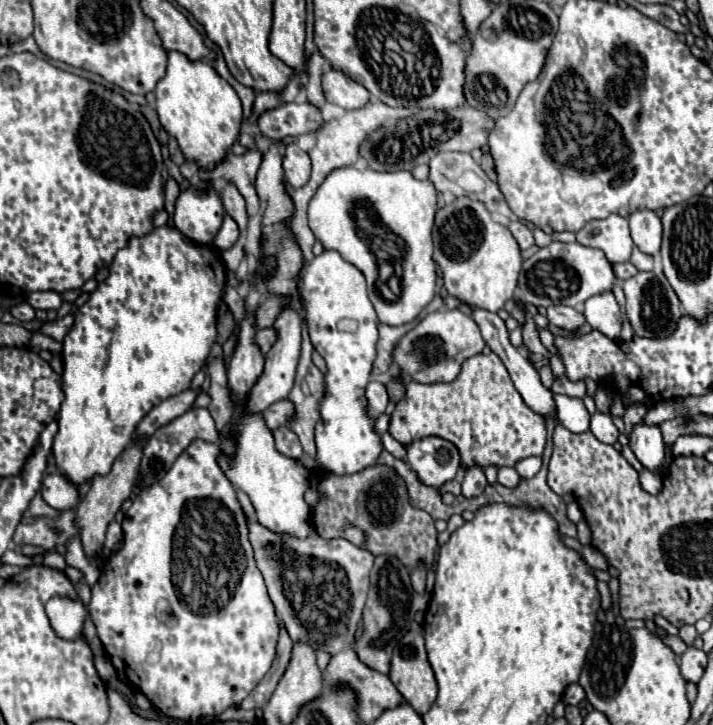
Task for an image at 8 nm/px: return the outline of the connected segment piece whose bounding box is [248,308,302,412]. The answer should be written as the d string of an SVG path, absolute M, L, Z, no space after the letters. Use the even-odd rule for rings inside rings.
M282 308L282 312L278 314L278 320L274 320L272 328L278 332L278 340L272 344L270 352L266 354L264 372L248 394L250 412L264 412L270 404L286 398L294 384L296 364L298 364L298 356L300 356L300 338L302 338L302 318L298 314L298 308Z

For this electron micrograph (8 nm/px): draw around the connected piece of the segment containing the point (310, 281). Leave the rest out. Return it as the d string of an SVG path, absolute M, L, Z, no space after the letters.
M324 250L320 256L316 256L308 266L306 266L306 274L302 278L302 284L300 284L300 298L304 300L304 312L306 312L306 326L308 326L308 334L310 334L310 340L312 340L312 346L316 352L320 352L320 356L326 360L326 366L328 366L328 374L326 374L326 396L322 400L322 410L320 410L320 418L322 422L318 422L316 426L316 448L318 448L318 456L316 456L316 466L322 470L322 472L334 472L334 474L354 474L354 472L360 472L364 470L366 466L374 464L380 450L382 450L382 442L380 442L380 436L374 432L374 420L370 420L370 416L366 414L366 400L364 400L364 388L368 384L368 380L372 378L370 376L370 370L372 370L372 362L374 362L374 356L376 356L376 340L378 340L378 322L376 322L376 312L374 312L374 306L370 304L370 298L368 298L368 292L366 292L366 280L362 276L362 272L358 268L354 268L354 264L350 264L348 260L344 260L340 256L340 252L336 250Z

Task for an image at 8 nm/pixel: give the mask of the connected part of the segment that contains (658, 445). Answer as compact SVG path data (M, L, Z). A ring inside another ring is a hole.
M642 422L636 424L630 434L630 448L646 470L654 474L664 474L668 460L666 460L666 446L662 442L658 426L646 426Z

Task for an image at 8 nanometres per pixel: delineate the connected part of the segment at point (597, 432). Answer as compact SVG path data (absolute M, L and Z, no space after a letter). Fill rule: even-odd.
M596 412L590 418L590 432L604 444L614 444L618 440L618 434L620 434L616 430L616 426L612 424L610 414L602 414L602 412Z

